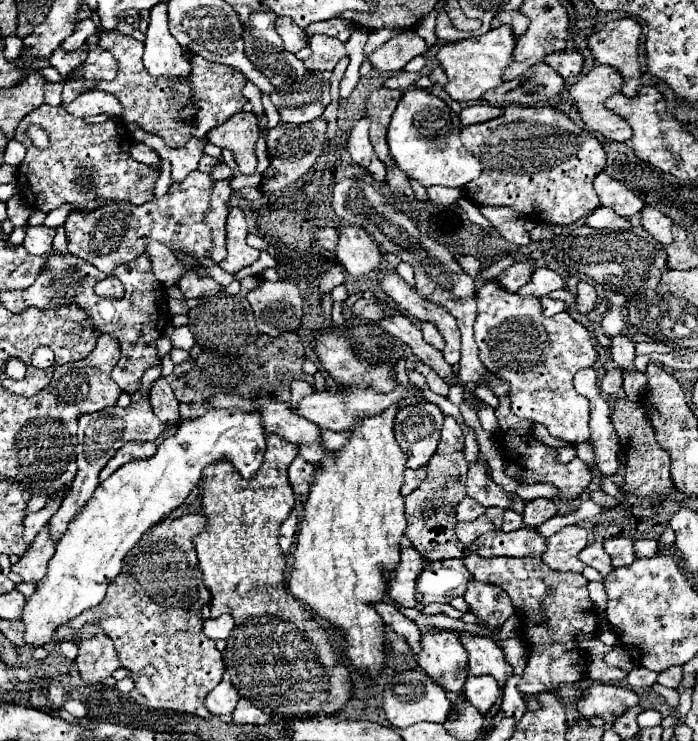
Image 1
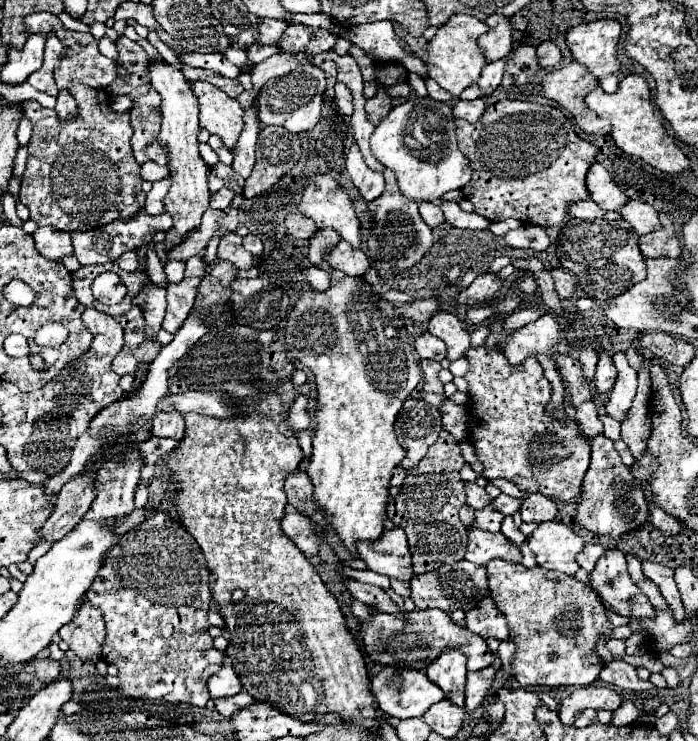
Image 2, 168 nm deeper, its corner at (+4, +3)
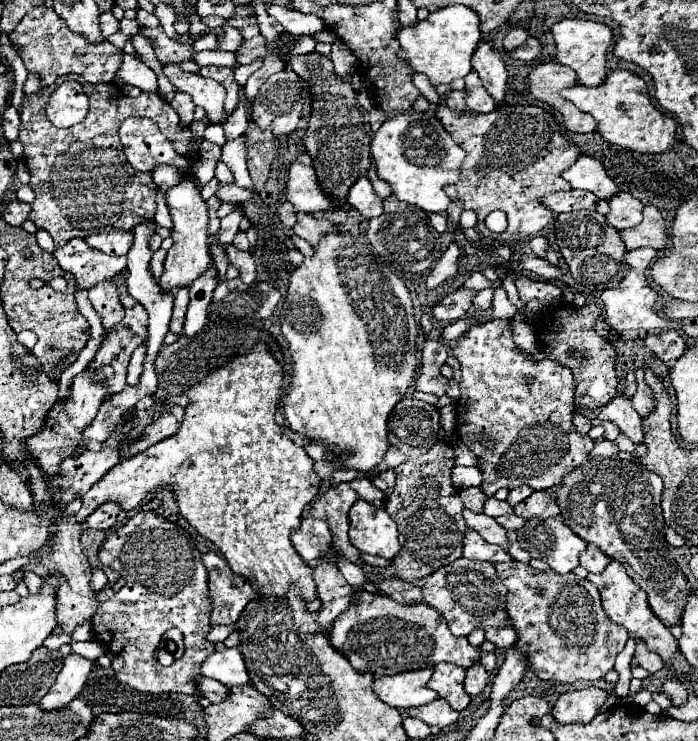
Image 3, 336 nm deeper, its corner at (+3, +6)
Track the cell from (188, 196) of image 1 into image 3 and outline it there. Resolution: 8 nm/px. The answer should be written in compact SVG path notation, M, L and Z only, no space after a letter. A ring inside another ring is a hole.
M107 230L107 232L99 232L93 234L89 238L85 238L85 242L97 250L101 250L103 254L109 256L123 256L129 252L131 244L133 244L133 232L127 230Z

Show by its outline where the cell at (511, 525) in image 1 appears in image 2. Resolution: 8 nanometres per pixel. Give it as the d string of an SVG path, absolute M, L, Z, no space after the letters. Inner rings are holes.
M504 517L504 521L502 521L502 529L500 529L512 543L516 543L516 545L522 545L522 541L526 539L524 535L522 535L522 531L514 525L514 521L512 521L512 517Z

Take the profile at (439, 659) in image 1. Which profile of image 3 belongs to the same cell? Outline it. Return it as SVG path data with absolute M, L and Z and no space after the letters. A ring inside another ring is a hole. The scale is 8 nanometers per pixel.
M441 662L435 666L435 672L429 680L429 688L435 690L439 698L447 700L451 708L465 710L471 702L471 696L463 688L463 678L465 678L465 668Z

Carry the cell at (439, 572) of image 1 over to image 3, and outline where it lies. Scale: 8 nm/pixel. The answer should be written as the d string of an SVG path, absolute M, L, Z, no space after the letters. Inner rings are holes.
M459 558L455 566L443 566L437 572L415 582L421 588L425 604L433 606L445 620L455 636L469 636L475 628L505 628L513 626L505 614L505 584L497 578L493 562L477 562Z

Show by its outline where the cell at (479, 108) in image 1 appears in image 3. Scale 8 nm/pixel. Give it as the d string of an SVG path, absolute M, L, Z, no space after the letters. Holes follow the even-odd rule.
M449 92L445 98L445 104L453 110L465 110L465 94L463 92Z

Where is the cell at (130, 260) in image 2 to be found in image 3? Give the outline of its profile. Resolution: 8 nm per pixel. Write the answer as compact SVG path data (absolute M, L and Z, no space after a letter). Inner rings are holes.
M81 238L69 240L63 248L55 248L53 256L65 272L71 272L77 278L79 290L89 290L127 266L125 256L101 254L99 250L87 246L87 242Z

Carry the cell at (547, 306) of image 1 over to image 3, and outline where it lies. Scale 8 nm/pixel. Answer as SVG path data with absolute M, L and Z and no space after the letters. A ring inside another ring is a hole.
M491 320L485 324L471 326L457 340L453 356L461 364L457 434L479 460L479 470L483 474L483 482L479 488L487 496L493 496L499 488L513 490L515 486L521 484L527 484L535 490L559 486L563 476L569 474L589 456L595 442L589 436L579 436L573 426L575 382L571 370L547 358L533 364L529 356L515 352L515 342L511 338L511 324L507 320Z

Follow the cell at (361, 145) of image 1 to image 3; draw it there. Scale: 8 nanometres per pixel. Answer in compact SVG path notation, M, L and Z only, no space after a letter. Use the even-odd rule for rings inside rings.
M359 178L347 196L349 206L353 206L365 218L377 218L383 214L383 202L375 196L369 178Z

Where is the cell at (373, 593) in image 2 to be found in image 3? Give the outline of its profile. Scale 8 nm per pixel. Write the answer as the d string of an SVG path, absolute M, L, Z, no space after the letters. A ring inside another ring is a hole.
M339 556L337 568L341 570L341 574L345 576L345 580L347 580L353 588L357 588L357 590L363 588L363 584L365 584L365 574L363 574L363 570L361 570L357 564L353 564L353 562L347 560L345 556Z

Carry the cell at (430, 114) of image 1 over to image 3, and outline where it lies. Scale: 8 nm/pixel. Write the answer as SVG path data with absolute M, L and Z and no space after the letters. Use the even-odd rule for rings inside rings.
M399 112L393 118L389 118L373 136L371 152L375 148L375 166L381 180L385 180L391 186L393 196L397 196L401 202L407 202L411 206L421 208L429 214L441 214L449 206L449 196L445 194L445 186L453 184L459 178L459 166L463 164L465 150L453 142L449 134L445 134L445 128L441 122L437 122L435 112Z

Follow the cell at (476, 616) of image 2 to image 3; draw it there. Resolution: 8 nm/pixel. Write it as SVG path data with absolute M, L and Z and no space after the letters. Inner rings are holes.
M485 628L485 638L497 648L509 648L517 640L517 632L513 628Z

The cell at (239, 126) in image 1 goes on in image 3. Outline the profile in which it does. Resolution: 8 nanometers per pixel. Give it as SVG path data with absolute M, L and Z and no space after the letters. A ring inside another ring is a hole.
M165 64L163 72L179 92L189 94L197 106L205 108L211 122L219 122L219 124L225 122L227 118L225 108L223 108L225 88L219 82L211 78L203 78L199 74L183 72L179 64Z

